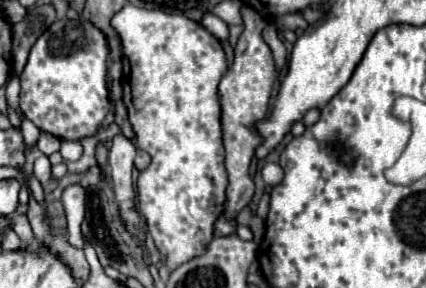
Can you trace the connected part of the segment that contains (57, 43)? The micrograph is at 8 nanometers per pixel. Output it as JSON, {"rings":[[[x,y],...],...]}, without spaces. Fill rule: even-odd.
{"rings":[[[58,20],[30,50],[28,62],[20,74],[20,108],[40,130],[50,132],[60,140],[94,136],[110,112],[106,72],[106,36],[86,20]]]}

